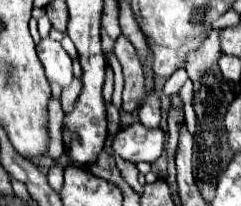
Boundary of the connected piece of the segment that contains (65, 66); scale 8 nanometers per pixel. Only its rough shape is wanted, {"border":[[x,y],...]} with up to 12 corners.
{"border":[[43,38],[37,54],[45,76],[67,88],[73,62],[59,42]]}

